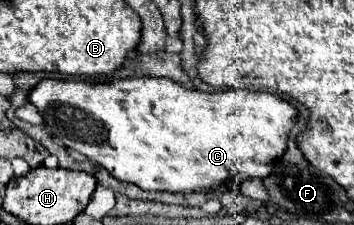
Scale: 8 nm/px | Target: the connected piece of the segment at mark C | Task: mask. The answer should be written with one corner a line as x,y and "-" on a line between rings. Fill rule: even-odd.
142,76
142,78
124,78
124,80
112,80
112,82
104,82
104,84
90,84
84,80
52,80
52,78
44,78
42,82
38,82
30,92
28,92
28,100
38,108
40,116
44,118
44,124
48,124
52,128
52,136
58,138
66,148
72,148
80,154
84,154
88,160
104,166
112,176
124,180
124,182
132,182
136,186
140,186
142,190
156,190
156,192
192,192
192,190
216,190
222,184
238,184
240,180
248,180
248,178
266,178
272,170
272,162
280,160
284,150
286,150
286,138
290,128
296,122
296,110
294,106
290,106
286,100
274,96
274,94
266,94
266,92
252,92
252,90
226,90
226,92
198,92
198,90
186,90
180,84
176,84
170,78
150,78
150,76

